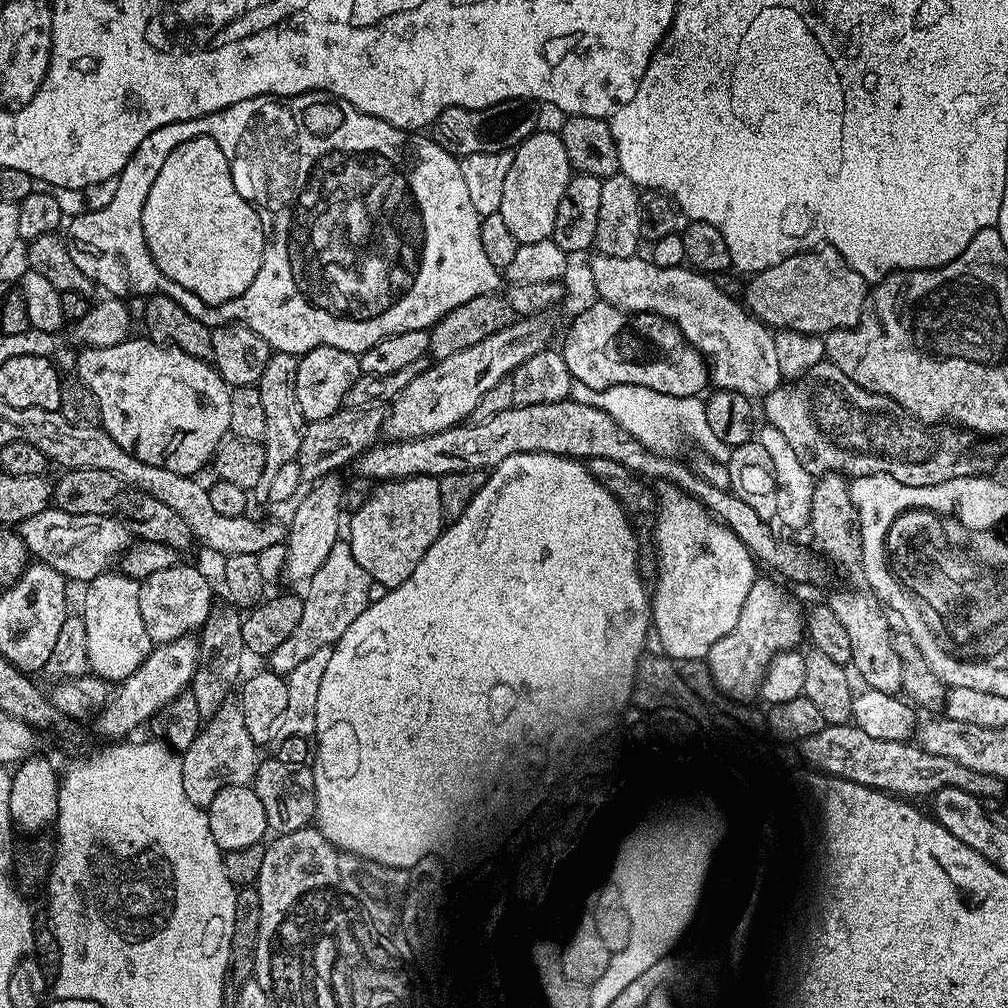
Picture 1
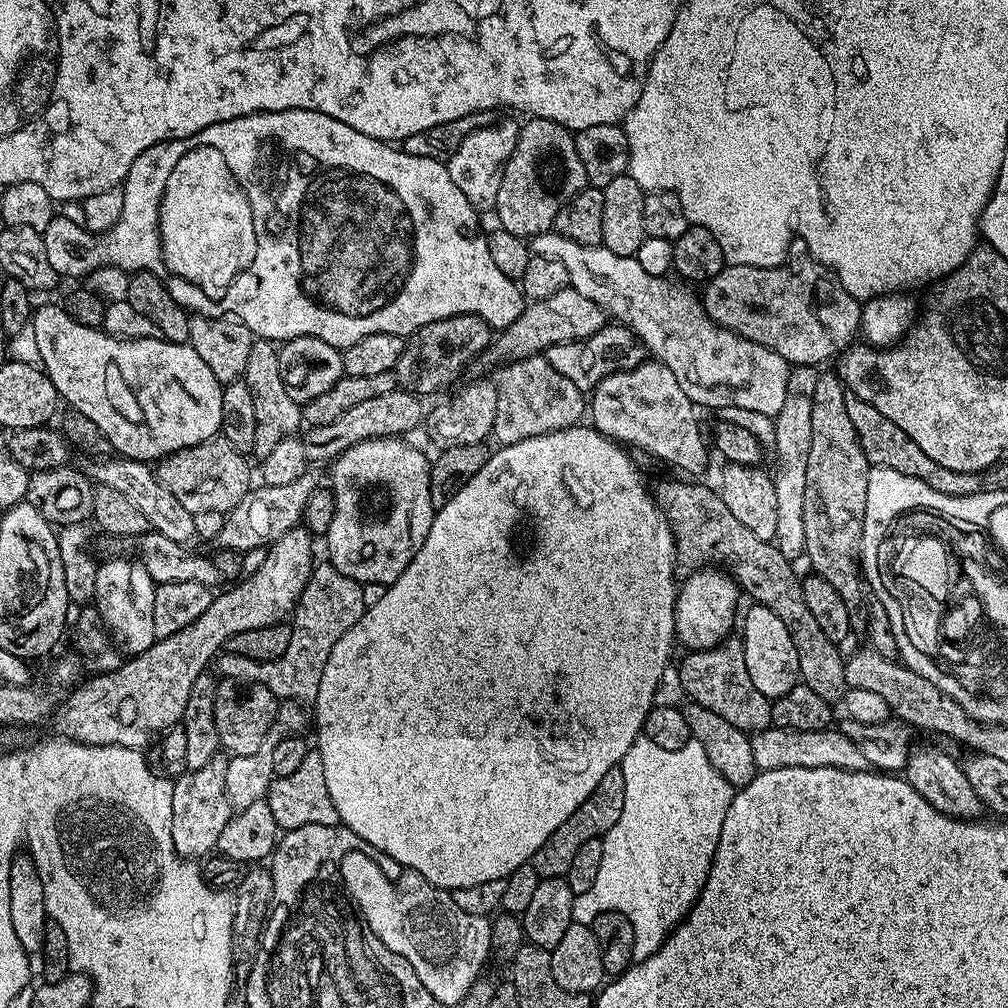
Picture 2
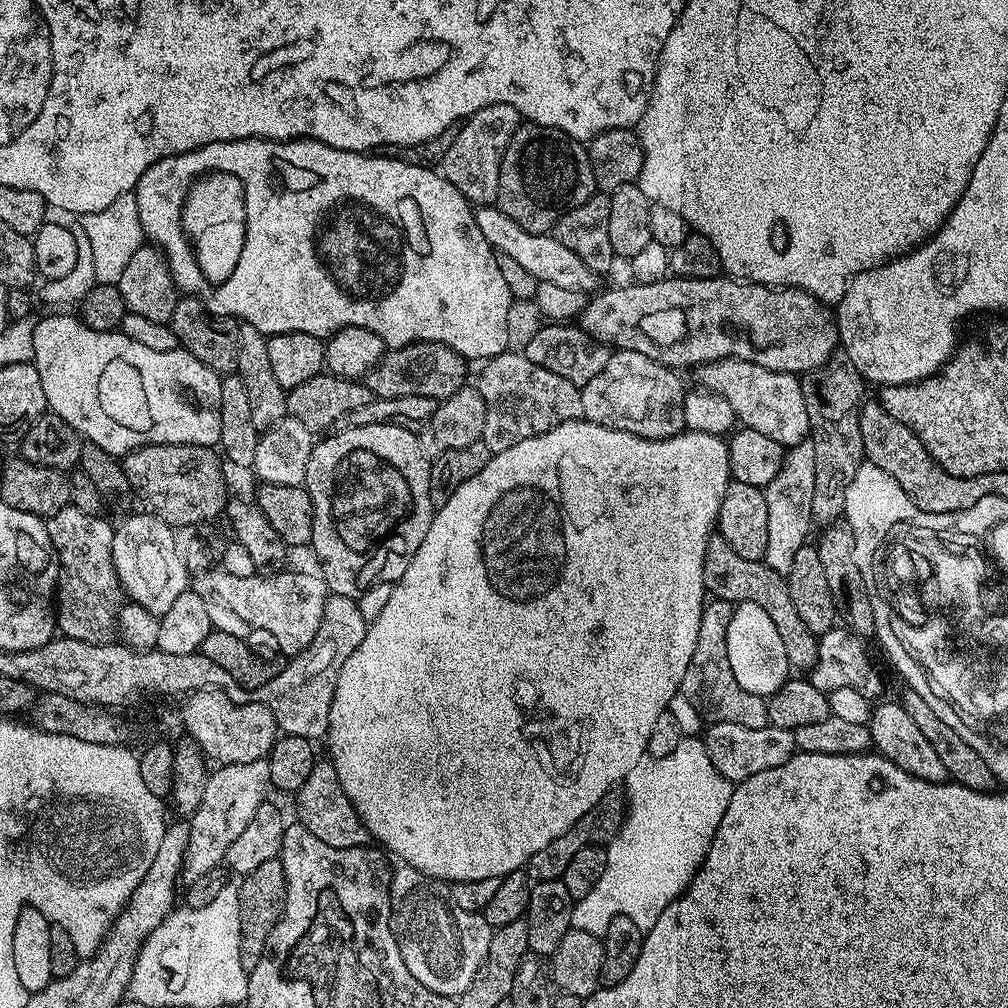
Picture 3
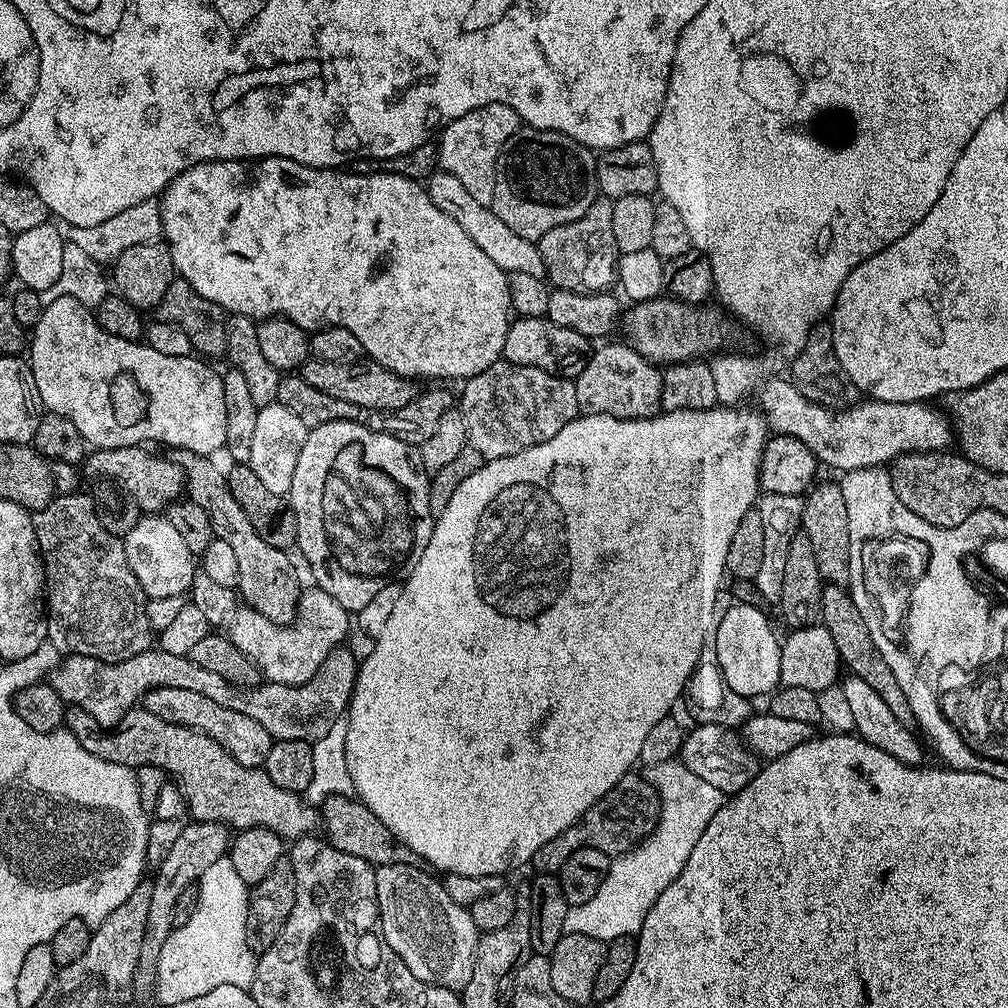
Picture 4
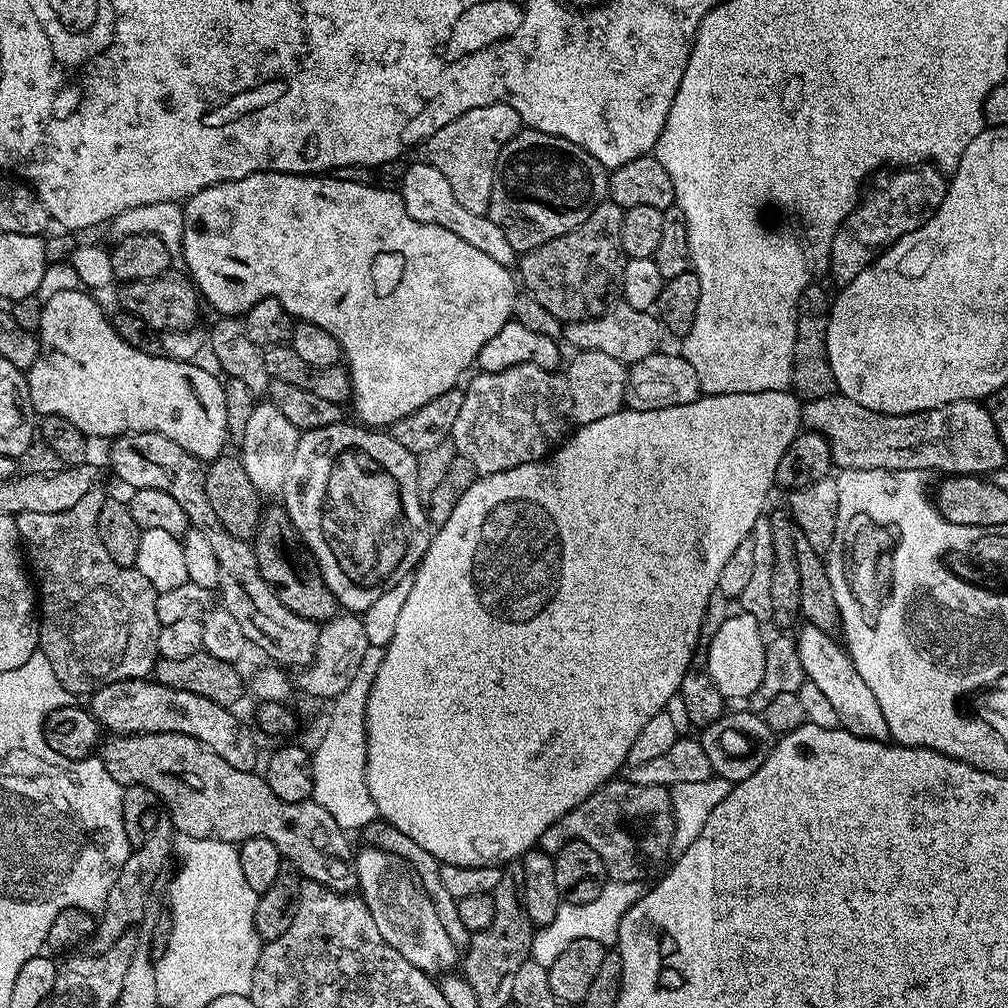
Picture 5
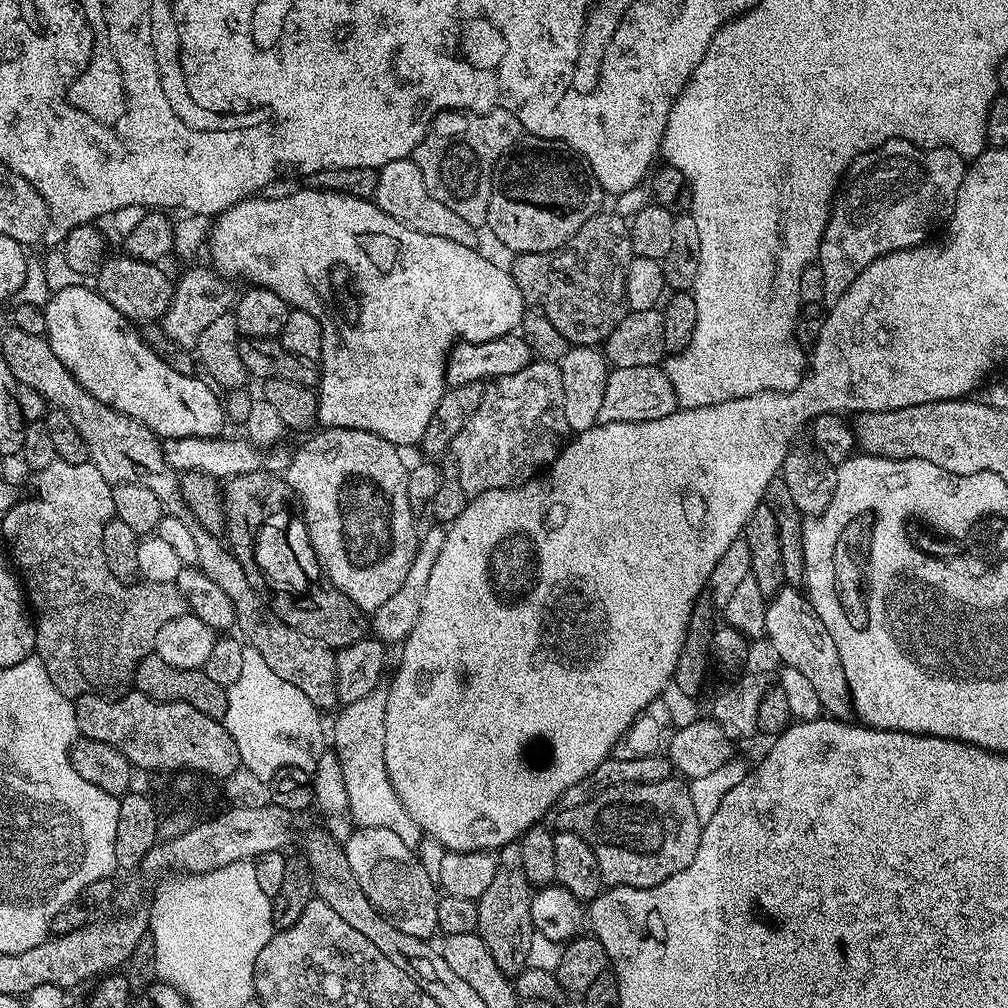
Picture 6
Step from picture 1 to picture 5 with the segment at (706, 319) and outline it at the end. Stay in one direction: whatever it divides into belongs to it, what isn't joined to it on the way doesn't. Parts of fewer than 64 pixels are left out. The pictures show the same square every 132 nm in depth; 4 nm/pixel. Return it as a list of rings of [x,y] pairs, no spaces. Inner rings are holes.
[[[427,162],[412,164],[399,177],[398,191],[400,202],[406,206],[406,214],[410,214],[410,218],[418,222],[437,224],[450,230],[450,234],[458,234],[462,242],[470,242],[470,246],[482,250],[482,254],[494,258],[494,262],[507,265],[513,263],[514,253],[510,242],[506,242],[506,234],[502,234],[502,226],[495,224],[487,214],[483,216],[470,214],[470,210],[466,210],[466,206],[462,206],[458,198],[454,198],[454,190],[450,190],[450,182],[442,178],[442,170]],[[833,394],[807,401],[802,408],[802,424],[805,429],[824,435],[830,446],[832,463],[840,470],[885,468],[888,472],[920,474],[919,472],[924,472],[927,468],[937,468],[938,471],[944,472],[940,474],[978,476],[992,474],[988,472],[996,472],[1004,464],[1006,446],[1000,441],[1000,435],[992,421],[992,413],[983,403],[975,400],[959,400],[937,408],[928,408],[925,412],[891,416],[890,414],[878,414],[874,410],[866,410],[866,406],[858,406],[858,402],[850,398]]]

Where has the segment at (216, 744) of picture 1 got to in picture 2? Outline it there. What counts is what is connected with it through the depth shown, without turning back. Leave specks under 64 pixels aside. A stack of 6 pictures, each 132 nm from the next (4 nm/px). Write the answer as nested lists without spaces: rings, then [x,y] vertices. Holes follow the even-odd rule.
[[[217,754],[213,759],[187,774],[176,777],[172,786],[172,837],[176,854],[181,858],[204,858],[215,849],[226,822],[234,814],[226,790],[228,760]]]

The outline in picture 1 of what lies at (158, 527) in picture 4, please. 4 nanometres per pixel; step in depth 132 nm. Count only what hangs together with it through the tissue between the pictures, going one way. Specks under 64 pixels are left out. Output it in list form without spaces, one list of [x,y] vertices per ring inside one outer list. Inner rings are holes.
[[[118,570],[104,572],[98,578],[87,581],[84,592],[84,609],[82,615],[86,622],[86,654],[91,675],[101,676],[109,682],[125,680],[148,657],[154,645],[146,626],[142,623],[142,610],[138,610],[139,583],[123,576]]]

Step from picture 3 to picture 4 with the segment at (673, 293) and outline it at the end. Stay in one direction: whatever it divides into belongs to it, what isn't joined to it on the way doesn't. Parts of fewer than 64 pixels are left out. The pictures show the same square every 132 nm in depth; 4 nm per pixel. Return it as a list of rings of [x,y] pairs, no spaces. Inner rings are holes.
[[[671,298],[632,304],[629,312],[627,309],[623,313],[622,332],[624,328],[625,334],[628,335],[625,336],[627,343],[631,344],[639,356],[657,366],[699,360],[709,354],[719,353],[723,349],[720,347],[732,336],[733,321],[719,307],[716,307],[717,309],[708,307],[684,304],[681,300]]]

